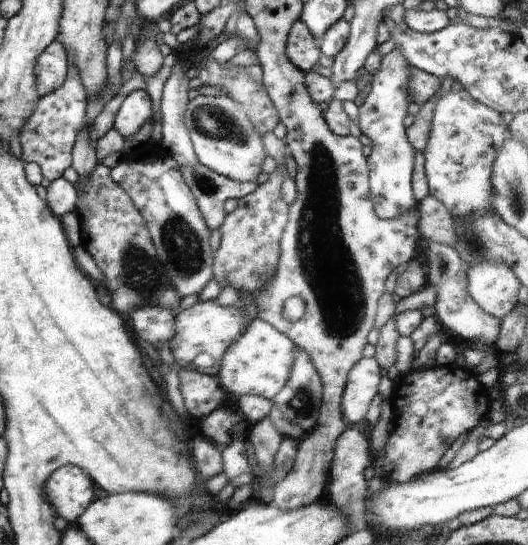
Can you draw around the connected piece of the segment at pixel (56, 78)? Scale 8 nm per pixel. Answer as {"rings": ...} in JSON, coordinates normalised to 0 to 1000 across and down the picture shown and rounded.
{"rings":[[[100,75],[85,94],[70,105],[66,116],[66,149],[70,149],[70,174],[81,178],[112,163],[123,149],[129,128],[129,95],[112,75]]]}

